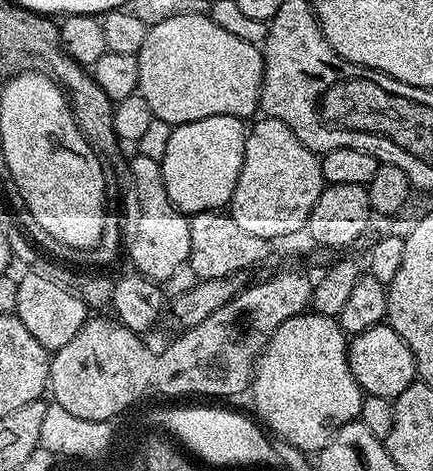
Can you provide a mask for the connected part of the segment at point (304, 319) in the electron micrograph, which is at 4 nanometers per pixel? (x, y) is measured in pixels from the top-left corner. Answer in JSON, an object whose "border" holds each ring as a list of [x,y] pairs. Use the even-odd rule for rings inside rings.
{"border":[[[303,313],[281,323],[254,365],[254,377],[248,395],[254,398],[254,407],[259,415],[257,418],[270,431],[272,429],[280,438],[286,439],[287,448],[294,448],[301,453],[322,451],[337,428],[358,419],[364,398],[362,386],[356,377],[352,377],[348,336],[338,324],[337,318],[332,315]]]}

